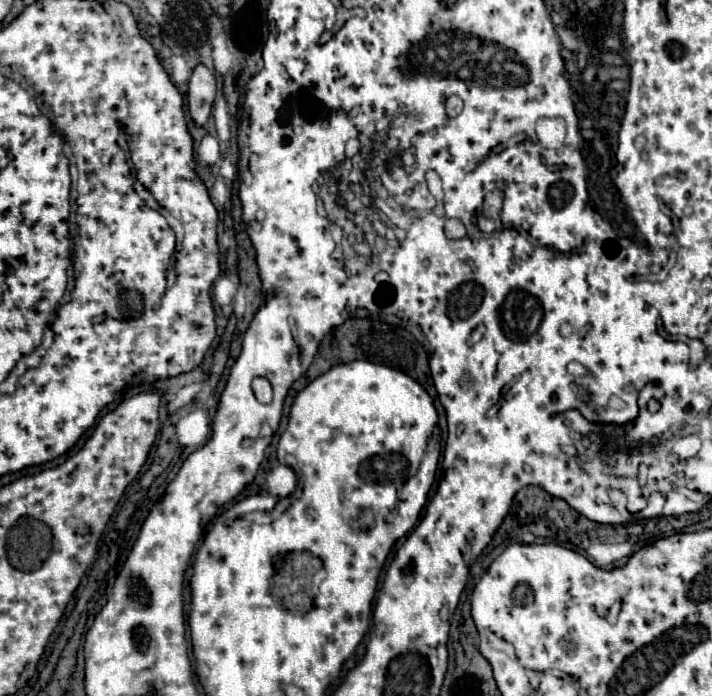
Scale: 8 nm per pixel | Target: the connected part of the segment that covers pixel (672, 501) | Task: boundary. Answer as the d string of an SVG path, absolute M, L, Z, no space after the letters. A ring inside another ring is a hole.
M671 492L665 496L665 506L663 506L663 514L665 516L679 516L688 512L696 512L696 503L677 494L677 492Z

